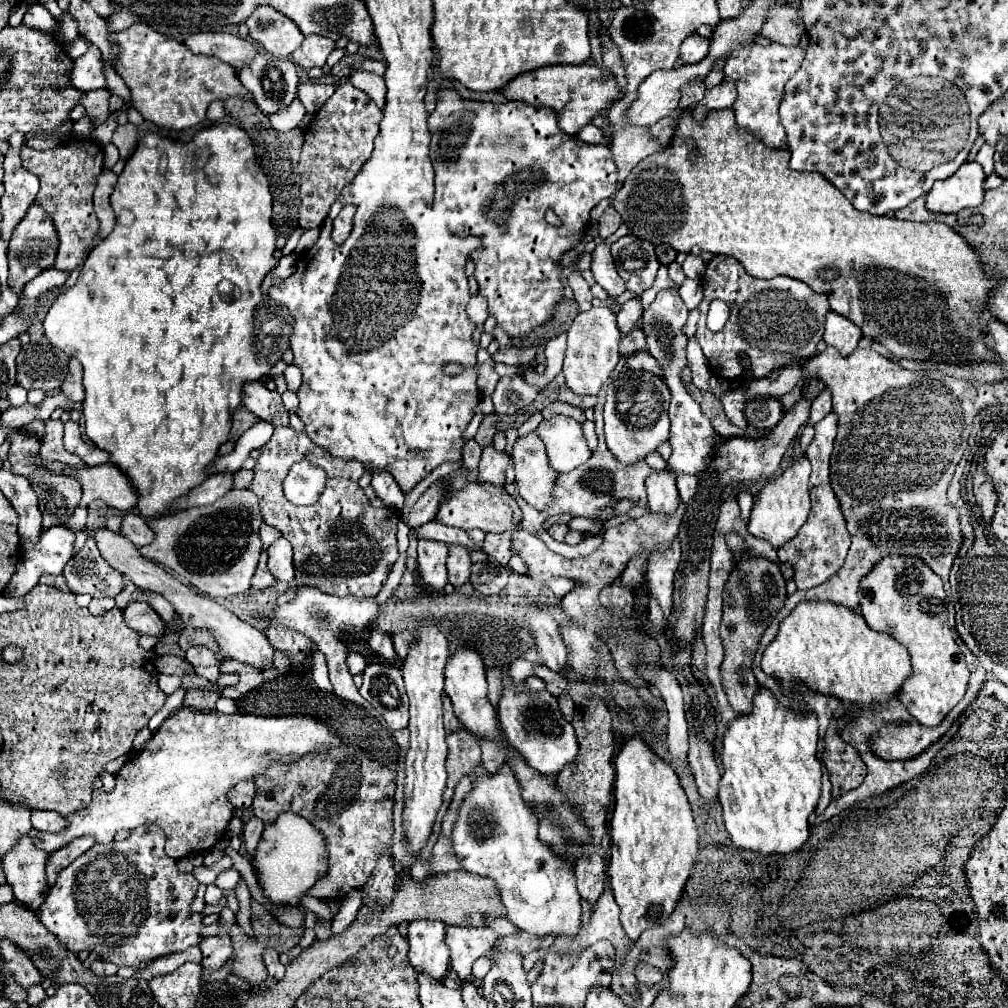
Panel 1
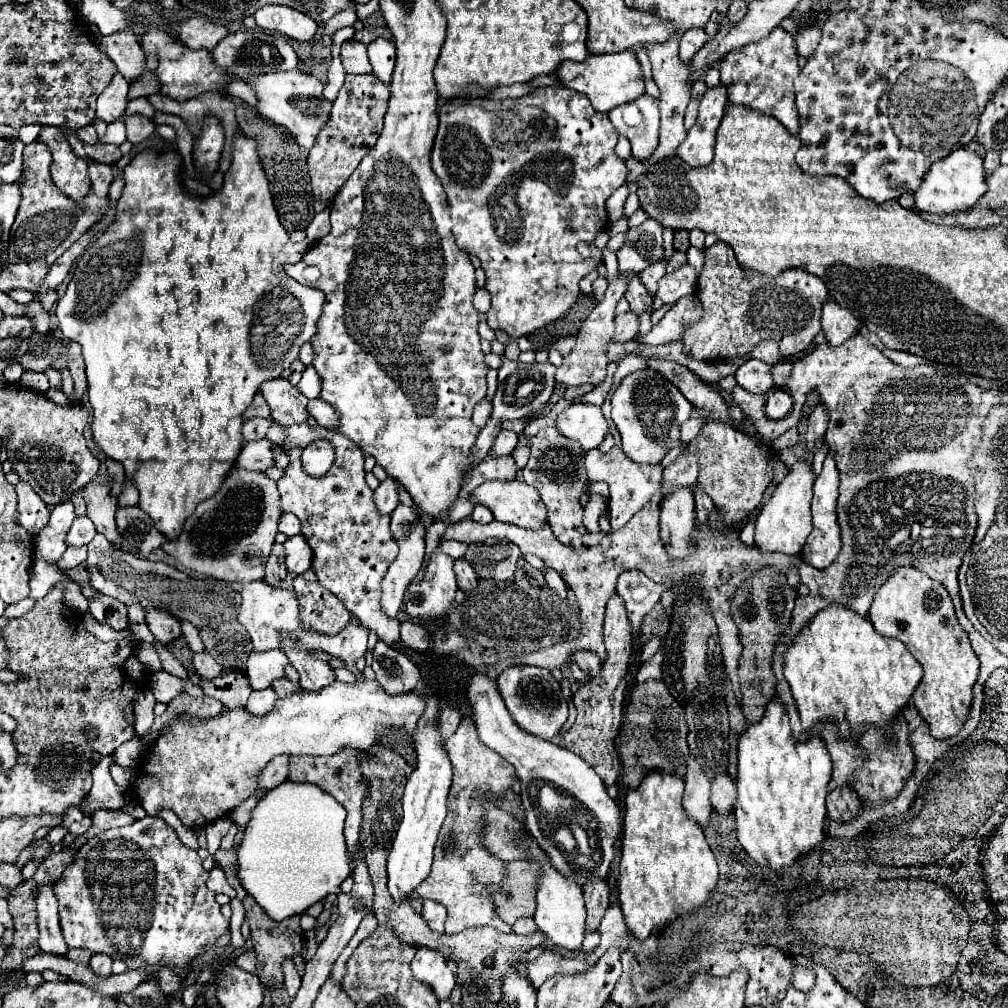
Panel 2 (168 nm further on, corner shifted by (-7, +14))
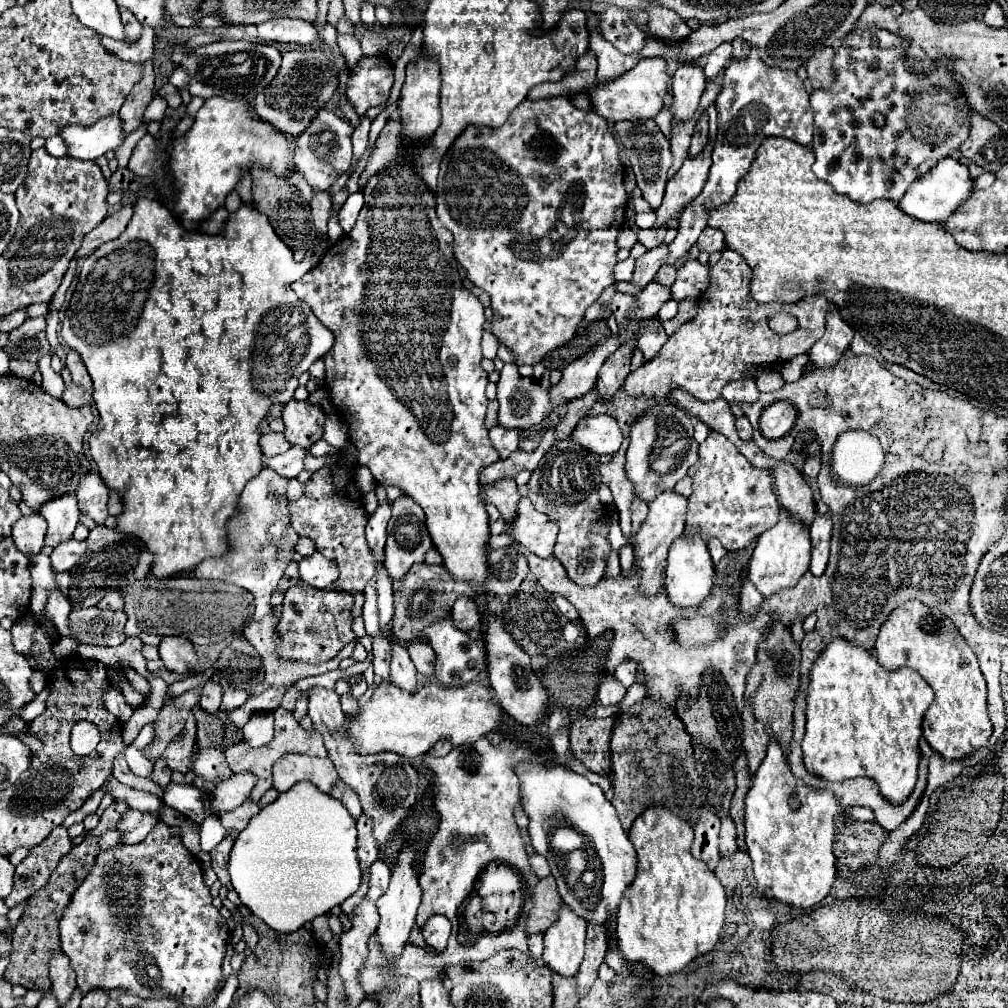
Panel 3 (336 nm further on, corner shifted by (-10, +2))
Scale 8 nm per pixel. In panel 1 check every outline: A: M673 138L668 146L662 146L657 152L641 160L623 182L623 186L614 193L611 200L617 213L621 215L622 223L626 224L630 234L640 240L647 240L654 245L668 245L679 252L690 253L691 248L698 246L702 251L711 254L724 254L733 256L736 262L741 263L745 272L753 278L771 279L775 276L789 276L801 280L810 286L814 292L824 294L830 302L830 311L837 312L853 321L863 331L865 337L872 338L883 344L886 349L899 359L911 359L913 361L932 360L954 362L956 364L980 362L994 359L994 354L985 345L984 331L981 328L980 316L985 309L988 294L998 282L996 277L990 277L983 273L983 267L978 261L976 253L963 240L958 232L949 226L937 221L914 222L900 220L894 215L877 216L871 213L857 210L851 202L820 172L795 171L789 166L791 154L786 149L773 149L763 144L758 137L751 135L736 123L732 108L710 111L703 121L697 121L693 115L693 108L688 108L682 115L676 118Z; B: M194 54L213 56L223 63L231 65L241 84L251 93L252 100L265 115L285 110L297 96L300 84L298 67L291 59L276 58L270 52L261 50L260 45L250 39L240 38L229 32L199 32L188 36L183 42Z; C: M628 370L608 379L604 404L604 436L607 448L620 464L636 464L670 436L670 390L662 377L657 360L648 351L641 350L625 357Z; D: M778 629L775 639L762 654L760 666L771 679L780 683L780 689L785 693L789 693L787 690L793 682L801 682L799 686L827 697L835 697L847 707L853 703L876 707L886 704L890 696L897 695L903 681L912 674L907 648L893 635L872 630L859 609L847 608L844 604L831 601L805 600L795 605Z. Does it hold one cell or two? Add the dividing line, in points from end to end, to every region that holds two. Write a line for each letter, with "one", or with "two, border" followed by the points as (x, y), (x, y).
A: one
B: two, border (261, 50), (249, 63), (237, 73)
C: two, border (629, 369), (652, 371), (661, 377)
D: one

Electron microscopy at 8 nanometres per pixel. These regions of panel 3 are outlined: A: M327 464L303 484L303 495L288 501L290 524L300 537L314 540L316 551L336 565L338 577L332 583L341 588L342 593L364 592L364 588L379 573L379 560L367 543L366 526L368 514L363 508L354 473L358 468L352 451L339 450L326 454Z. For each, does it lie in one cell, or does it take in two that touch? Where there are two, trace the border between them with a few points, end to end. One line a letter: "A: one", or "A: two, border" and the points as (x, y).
A: one

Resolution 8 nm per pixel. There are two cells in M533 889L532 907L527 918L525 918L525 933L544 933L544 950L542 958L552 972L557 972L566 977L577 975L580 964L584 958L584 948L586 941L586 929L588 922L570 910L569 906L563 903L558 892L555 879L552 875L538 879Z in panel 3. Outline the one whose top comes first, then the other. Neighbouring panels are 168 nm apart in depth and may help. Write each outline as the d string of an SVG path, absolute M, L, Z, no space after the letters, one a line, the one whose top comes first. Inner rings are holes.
M552 875L538 879L536 885L530 896L532 907L525 918L525 933L528 935L545 933L556 919L558 907L564 904Z
M565 903L558 907L556 919L544 933L542 958L552 972L566 977L577 975L584 958L587 925Z

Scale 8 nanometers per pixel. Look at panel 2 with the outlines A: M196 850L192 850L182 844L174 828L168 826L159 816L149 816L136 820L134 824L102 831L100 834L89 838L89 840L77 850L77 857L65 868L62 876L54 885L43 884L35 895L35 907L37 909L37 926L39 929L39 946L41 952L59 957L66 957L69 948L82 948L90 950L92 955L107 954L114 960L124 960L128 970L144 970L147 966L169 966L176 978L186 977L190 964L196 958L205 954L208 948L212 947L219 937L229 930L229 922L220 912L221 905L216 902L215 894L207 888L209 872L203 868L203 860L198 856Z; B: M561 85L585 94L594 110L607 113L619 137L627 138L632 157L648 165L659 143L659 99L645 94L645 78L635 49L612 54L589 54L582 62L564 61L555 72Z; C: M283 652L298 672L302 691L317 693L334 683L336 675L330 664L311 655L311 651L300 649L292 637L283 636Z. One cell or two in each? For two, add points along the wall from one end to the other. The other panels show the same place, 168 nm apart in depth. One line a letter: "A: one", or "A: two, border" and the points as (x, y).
A: two, border (53, 885), (52, 891), (58, 905), (58, 923), (68, 948)
B: two, border (644, 94), (632, 101), (616, 105), (606, 112)
C: one

